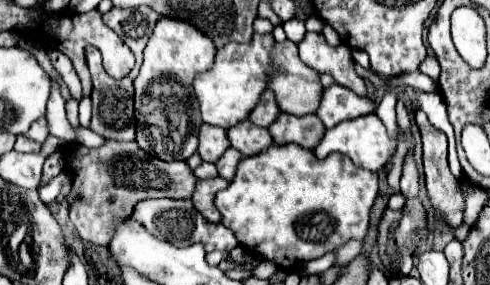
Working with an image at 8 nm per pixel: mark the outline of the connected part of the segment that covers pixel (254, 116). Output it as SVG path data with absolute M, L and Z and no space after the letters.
M266 89L260 103L256 105L256 109L250 113L248 119L252 119L254 125L260 125L260 127L270 127L280 115L280 107L276 103L276 97L274 97L274 91Z

